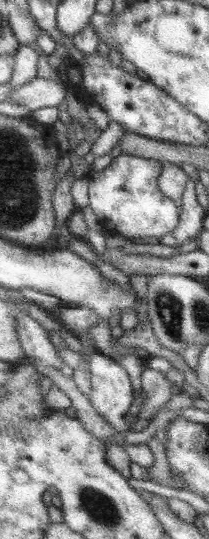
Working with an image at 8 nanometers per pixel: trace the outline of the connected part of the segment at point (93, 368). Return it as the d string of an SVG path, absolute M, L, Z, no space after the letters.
M99 352L88 354L91 390L88 400L95 412L111 425L115 433L123 434L127 429L123 414L133 401L132 386L127 373Z

